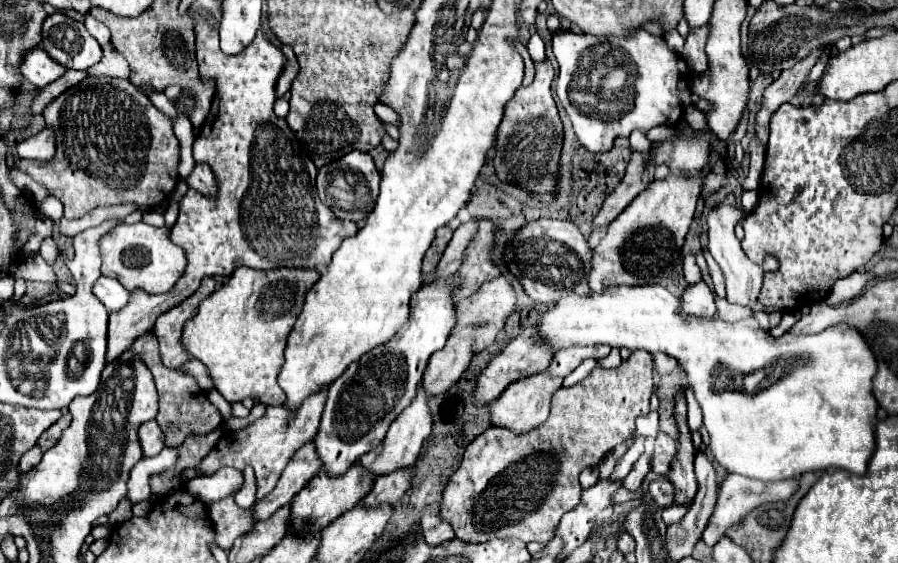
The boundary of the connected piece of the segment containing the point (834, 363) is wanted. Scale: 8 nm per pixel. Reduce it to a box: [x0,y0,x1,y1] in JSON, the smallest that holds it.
[539,285,877,483]

